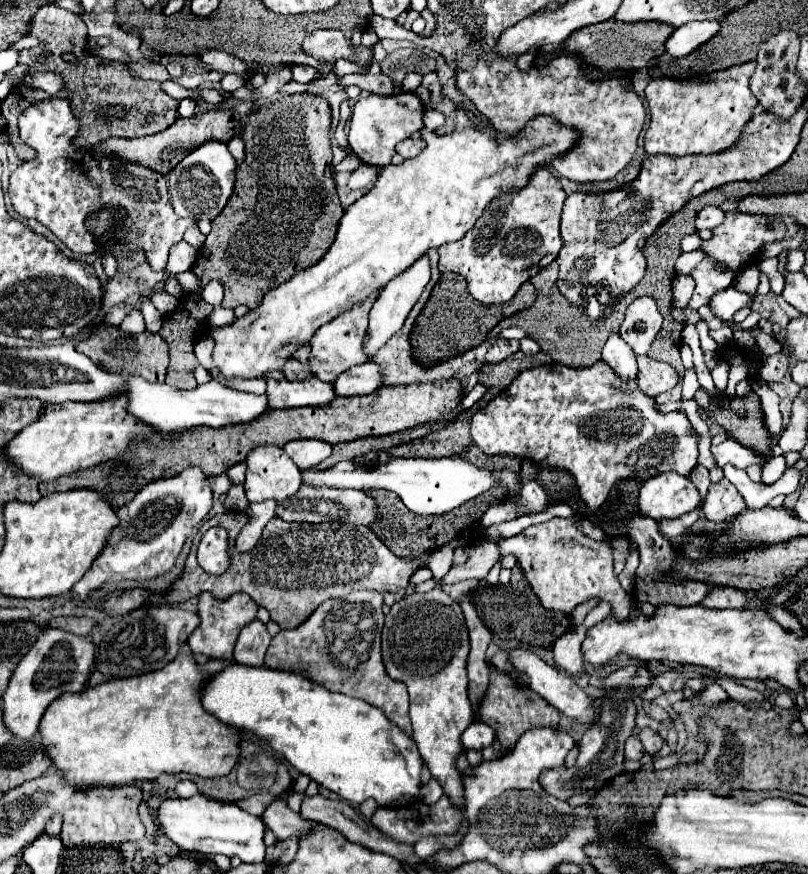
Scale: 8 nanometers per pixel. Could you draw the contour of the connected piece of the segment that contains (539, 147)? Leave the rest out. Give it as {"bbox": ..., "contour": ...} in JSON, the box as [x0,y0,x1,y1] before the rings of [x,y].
{"bbox":[207,117,579,379],"contour":[[[539,117],[533,119],[525,127],[525,131],[509,141],[497,143],[485,131],[477,127],[469,127],[463,131],[435,135],[433,131],[421,129],[427,147],[409,161],[401,165],[387,165],[381,169],[373,189],[357,199],[339,221],[337,237],[333,245],[327,249],[325,257],[307,267],[307,271],[295,273],[287,283],[265,293],[261,305],[257,309],[247,311],[243,317],[237,317],[233,323],[223,327],[207,327],[207,337],[215,341],[213,363],[227,379],[255,379],[265,377],[265,373],[285,367],[285,363],[293,357],[293,353],[311,341],[311,335],[331,319],[339,317],[341,311],[349,311],[355,303],[363,303],[375,291],[383,289],[393,275],[401,275],[409,269],[421,255],[425,255],[431,247],[441,247],[443,243],[451,243],[461,239],[481,217],[485,205],[499,195],[499,191],[511,191],[511,187],[523,187],[535,167],[547,165],[553,157],[569,151],[579,135],[577,131],[559,125],[555,119]]]}

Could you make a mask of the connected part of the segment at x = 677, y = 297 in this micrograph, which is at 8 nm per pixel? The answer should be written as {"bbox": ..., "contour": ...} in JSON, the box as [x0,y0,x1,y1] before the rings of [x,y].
{"bbox":[673,273,693,309],"contour":[[[679,273],[673,281],[673,303],[675,307],[683,309],[687,305],[687,301],[691,299],[691,293],[693,293],[693,277],[691,275],[685,275],[685,273]]]}

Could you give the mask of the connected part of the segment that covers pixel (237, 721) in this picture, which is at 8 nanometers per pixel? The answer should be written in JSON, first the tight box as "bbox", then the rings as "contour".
{"bbox":[201,663,423,807],"contour":[[[231,663],[207,681],[207,685],[201,691],[201,701],[203,709],[217,717],[221,723],[233,729],[259,735],[271,745],[271,749],[281,753],[297,771],[313,777],[313,781],[317,781],[329,791],[339,793],[343,799],[351,803],[363,803],[365,799],[373,797],[379,805],[403,807],[419,797],[419,775],[423,759],[417,751],[415,741],[403,731],[399,731],[399,727],[395,727],[383,715],[383,711],[361,699],[331,693],[323,685],[317,685],[293,671],[269,669],[265,665],[253,667]]]}

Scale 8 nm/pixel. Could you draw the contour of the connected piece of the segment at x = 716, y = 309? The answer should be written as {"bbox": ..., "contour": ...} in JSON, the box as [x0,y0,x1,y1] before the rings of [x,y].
{"bbox":[709,287,753,321],"contour":[[[729,287],[727,291],[719,291],[711,297],[709,311],[721,321],[731,321],[735,311],[739,311],[741,307],[751,307],[751,301],[753,299],[749,295],[735,291],[735,287]]]}

